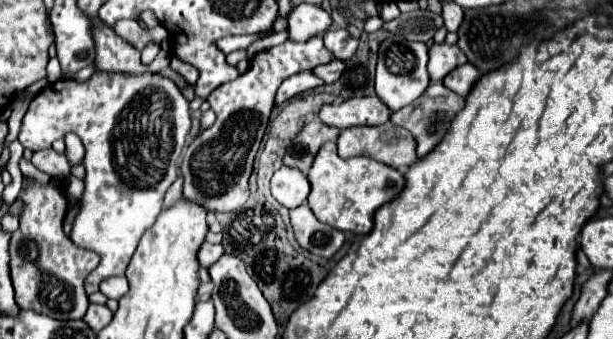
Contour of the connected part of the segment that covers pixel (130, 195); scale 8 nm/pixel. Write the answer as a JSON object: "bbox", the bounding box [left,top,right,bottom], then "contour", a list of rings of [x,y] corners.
{"bbox":[18,71,190,295],"contour":[[[96,71],[88,81],[60,79],[46,89],[42,89],[28,107],[18,141],[32,151],[50,149],[56,139],[62,139],[66,133],[76,133],[84,141],[86,149],[86,185],[80,199],[80,209],[74,217],[74,225],[70,231],[70,239],[74,245],[96,251],[102,261],[86,279],[88,295],[100,291],[100,283],[110,277],[124,275],[128,261],[142,237],[142,233],[154,223],[156,215],[162,211],[162,201],[168,187],[178,177],[178,157],[186,143],[190,131],[190,113],[188,101],[180,93],[178,85],[162,77],[160,73],[142,73],[142,75],[122,75],[122,73],[106,73]]]}

